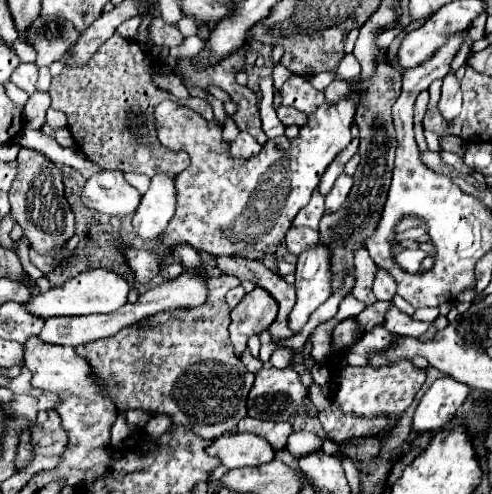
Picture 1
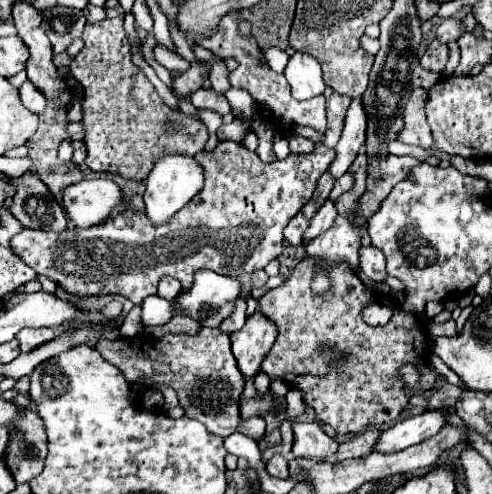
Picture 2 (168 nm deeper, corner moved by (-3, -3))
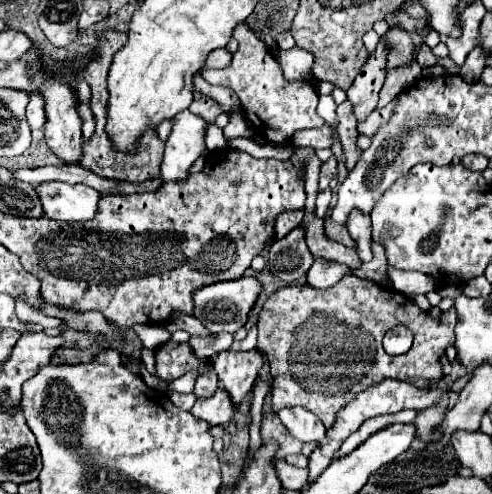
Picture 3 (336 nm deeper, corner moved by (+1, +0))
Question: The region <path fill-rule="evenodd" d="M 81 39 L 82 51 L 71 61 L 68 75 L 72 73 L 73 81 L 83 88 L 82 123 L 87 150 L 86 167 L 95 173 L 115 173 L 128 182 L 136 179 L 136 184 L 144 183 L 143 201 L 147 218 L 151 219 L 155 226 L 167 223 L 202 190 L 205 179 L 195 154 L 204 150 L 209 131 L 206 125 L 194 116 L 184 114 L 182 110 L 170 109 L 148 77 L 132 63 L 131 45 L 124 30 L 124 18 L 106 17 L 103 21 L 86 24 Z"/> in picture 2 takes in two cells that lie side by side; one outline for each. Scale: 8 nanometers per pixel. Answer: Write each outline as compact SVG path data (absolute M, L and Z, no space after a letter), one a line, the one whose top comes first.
M116 17L116 18L104 18L103 21L99 21L92 24L86 24L85 29L83 30L81 39L83 39L83 48L78 54L76 54L71 61L71 64L68 69L68 75L74 75L73 81L77 82L81 88L83 88L83 128L85 130L85 139L84 144L86 144L86 160L85 164L88 170L91 170L95 173L115 173L123 179L128 180L128 182L132 182L131 179L136 179L136 184L144 183L147 176L150 174L150 170L156 164L156 161L160 159L160 157L164 156L164 154L173 153L173 152L183 152L187 154L191 154L195 156L195 154L202 152L204 150L204 145L206 145L206 141L209 139L209 131L206 129L206 125L199 119L196 119L194 116L189 116L188 114L184 114L182 110L172 110L167 106L166 103L160 98L160 95L157 93L156 89L154 89L154 85L150 83L148 77L144 75L144 73L137 67L134 63L132 63L131 58L131 45L129 44L129 38L127 37L124 30L124 18Z
M183 152L164 154L156 161L144 182L143 201L147 218L155 226L169 222L181 207L185 207L202 190L204 181L202 166L195 156Z

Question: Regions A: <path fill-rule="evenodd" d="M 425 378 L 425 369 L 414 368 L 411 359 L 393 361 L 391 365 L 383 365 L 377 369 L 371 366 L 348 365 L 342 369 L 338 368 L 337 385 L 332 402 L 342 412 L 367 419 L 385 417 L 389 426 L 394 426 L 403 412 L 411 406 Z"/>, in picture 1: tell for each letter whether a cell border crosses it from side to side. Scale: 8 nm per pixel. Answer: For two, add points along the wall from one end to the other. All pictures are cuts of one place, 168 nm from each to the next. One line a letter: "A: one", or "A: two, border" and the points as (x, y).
A: one

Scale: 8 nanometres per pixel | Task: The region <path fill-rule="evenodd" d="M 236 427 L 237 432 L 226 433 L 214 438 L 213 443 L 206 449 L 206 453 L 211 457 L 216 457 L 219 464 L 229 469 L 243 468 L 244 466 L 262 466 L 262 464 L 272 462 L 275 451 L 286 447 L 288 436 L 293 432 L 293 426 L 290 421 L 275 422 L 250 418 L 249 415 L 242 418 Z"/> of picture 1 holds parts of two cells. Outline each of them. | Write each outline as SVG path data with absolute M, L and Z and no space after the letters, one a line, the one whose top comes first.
M242 418L236 426L238 432L248 433L260 436L269 443L273 451L285 448L288 442L288 436L293 432L293 426L290 421L275 422L271 420L262 420L259 418Z
M237 431L214 438L206 453L216 457L219 464L232 469L262 466L272 462L276 452L264 438Z

